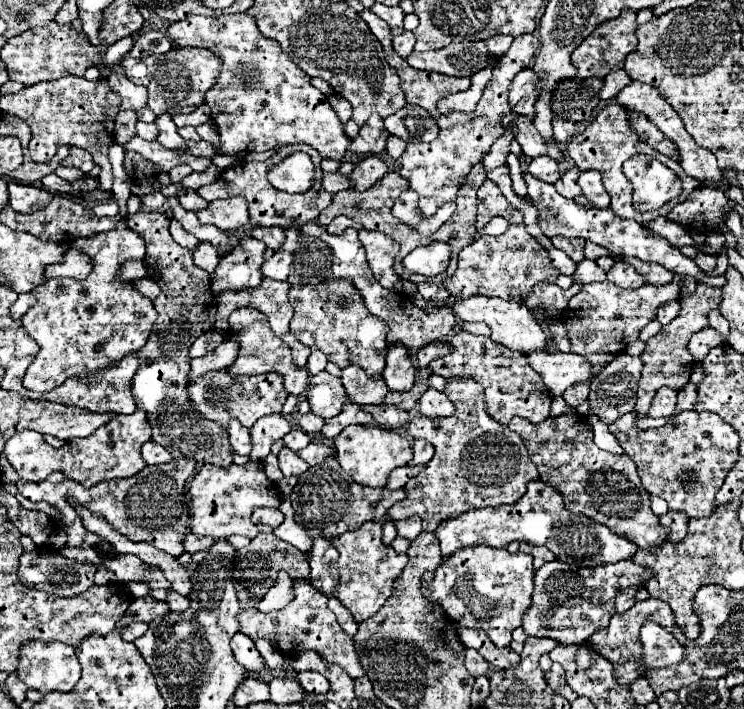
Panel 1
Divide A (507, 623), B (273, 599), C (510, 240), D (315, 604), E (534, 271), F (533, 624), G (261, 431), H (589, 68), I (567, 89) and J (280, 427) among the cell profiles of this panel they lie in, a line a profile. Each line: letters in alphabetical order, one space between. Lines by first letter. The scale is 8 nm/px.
A
B
C E
D
F
G J
H
I

